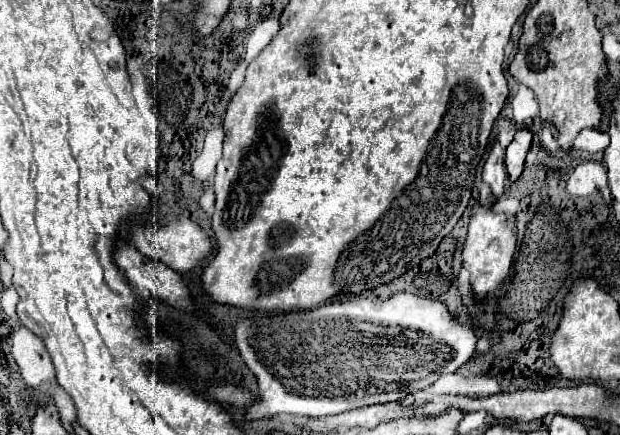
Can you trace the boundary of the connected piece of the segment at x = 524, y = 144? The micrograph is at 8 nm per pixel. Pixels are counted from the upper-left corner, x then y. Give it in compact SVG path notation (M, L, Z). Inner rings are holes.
M517 130L511 144L507 146L507 156L505 156L505 164L507 164L507 172L511 180L517 180L523 172L523 164L525 164L525 156L531 148L531 138L533 134L529 130Z

